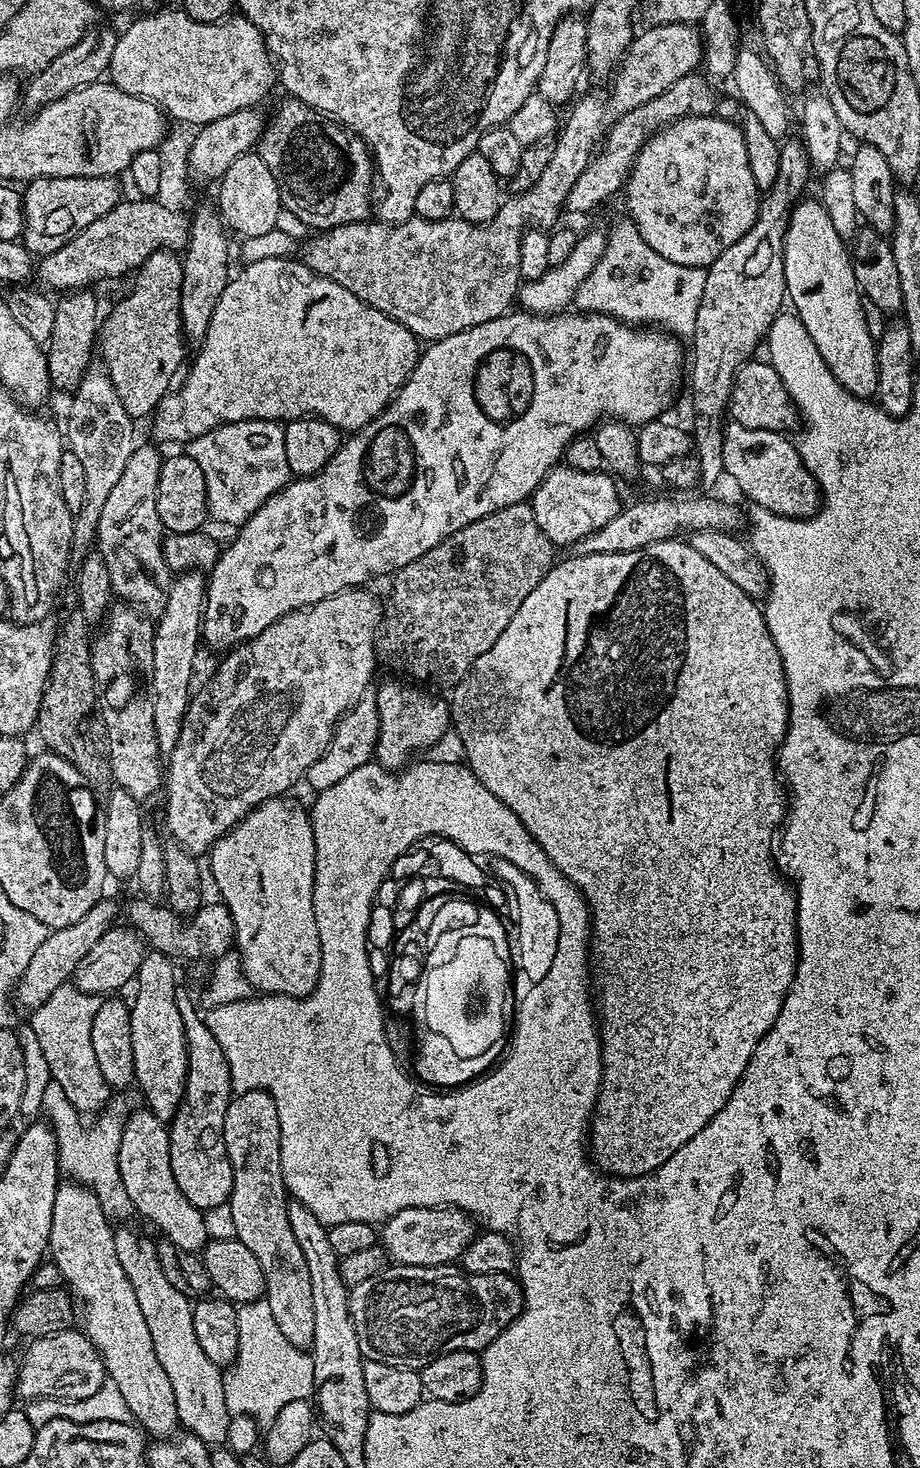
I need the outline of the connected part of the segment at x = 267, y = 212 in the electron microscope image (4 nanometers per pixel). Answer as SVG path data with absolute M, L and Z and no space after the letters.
M253 150L234 158L234 162L230 162L230 170L226 170L226 174L220 177L218 187L220 218L240 238L270 234L270 230L274 230L281 223L282 205L278 182L274 182L274 174L270 174L266 162L262 162L259 151Z

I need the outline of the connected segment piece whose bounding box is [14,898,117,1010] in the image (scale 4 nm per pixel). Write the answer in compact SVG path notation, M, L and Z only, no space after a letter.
M102 898L94 906L90 906L90 910L86 910L86 915L78 918L74 926L62 926L49 931L46 942L42 942L42 946L34 950L34 958L30 958L30 966L26 966L22 978L16 984L15 1003L20 1003L27 1010L33 1010L42 1006L54 990L71 981L78 962L82 962L82 958L90 954L94 942L98 942L98 938L102 938L102 934L106 934L109 928L117 923L116 904L108 899Z

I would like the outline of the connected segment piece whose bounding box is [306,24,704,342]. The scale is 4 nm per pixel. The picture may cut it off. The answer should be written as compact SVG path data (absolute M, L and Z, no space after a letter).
M691 24L648 26L641 36L639 33L633 39L624 59L620 61L620 67L611 77L612 89L608 92L608 101L603 104L596 96L581 95L571 105L572 113L562 120L562 127L554 140L556 144L551 145L550 162L546 165L542 178L538 178L538 182L534 182L530 190L512 198L516 200L505 199L500 205L498 214L494 214L490 222L471 224L459 218L447 220L413 218L394 225L361 222L338 226L313 235L316 237L308 244L306 257L308 267L317 276L325 276L338 282L338 286L346 286L346 290L350 290L350 294L357 296L363 304L369 304L374 310L382 310L382 314L402 322L402 326L411 330L421 342L441 340L450 334L458 334L462 330L503 316L509 311L511 304L508 303L511 300L513 303L520 291L522 281L518 258L522 252L524 233L529 228L548 230L557 223L555 220L559 218L560 212L565 211L564 203L570 196L574 182L578 182L578 174L586 170L605 135L606 121L611 122L617 116L650 102L650 98L658 98L658 94L662 94L674 82L678 82L678 78L693 75L693 72L701 67L703 54L704 41L699 27Z

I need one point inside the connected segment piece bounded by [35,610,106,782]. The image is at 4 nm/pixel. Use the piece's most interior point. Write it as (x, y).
(70, 696)

